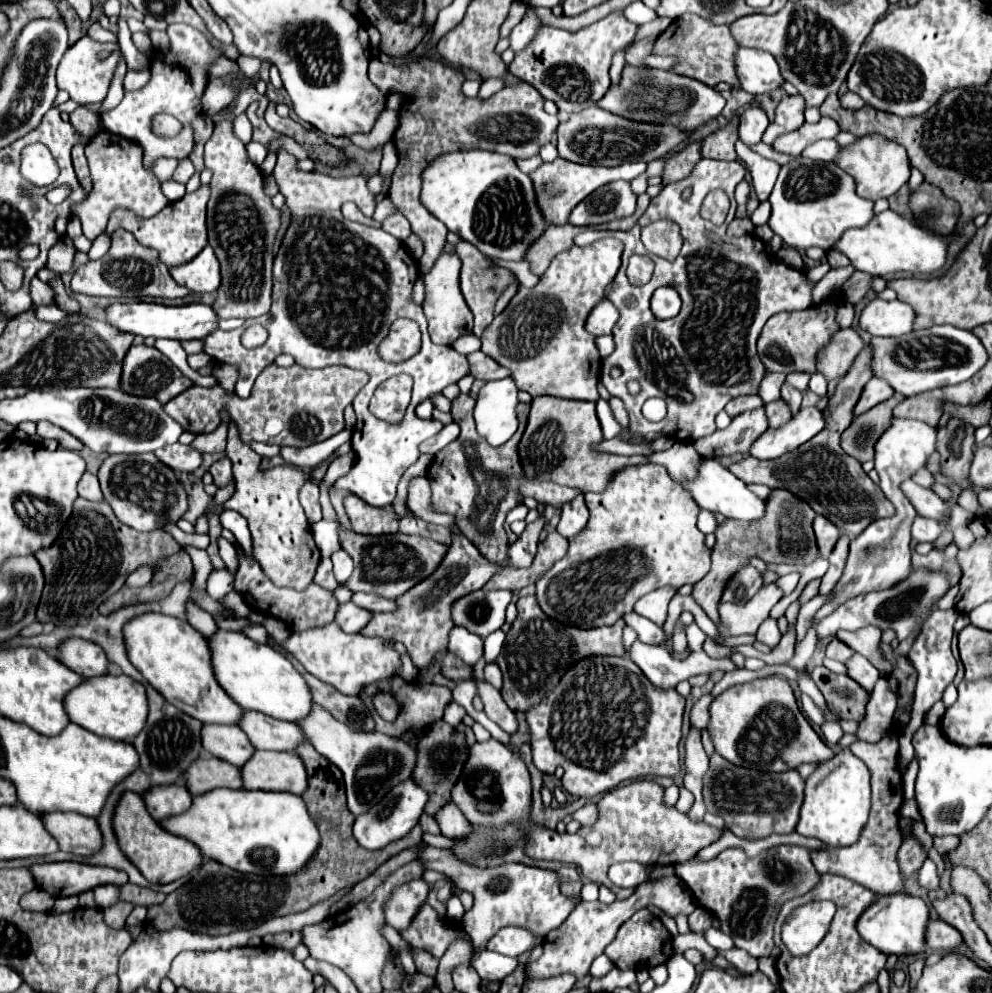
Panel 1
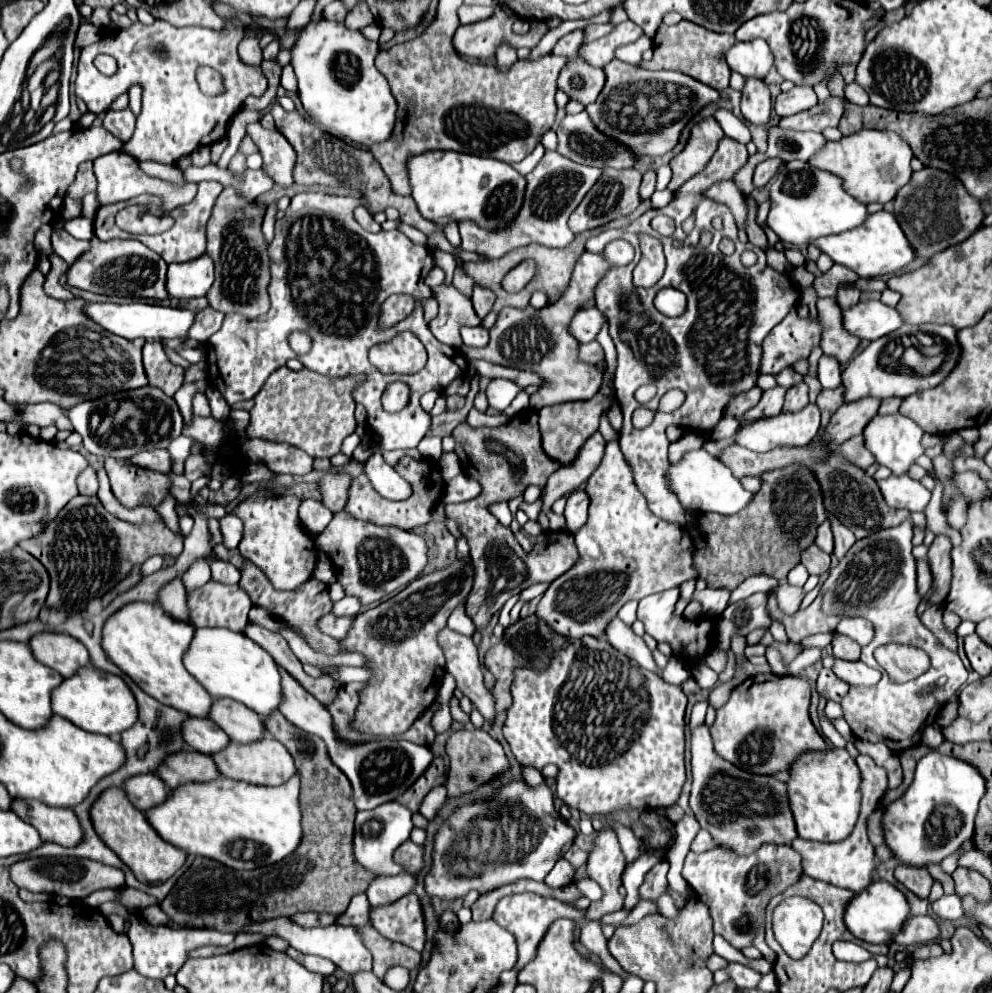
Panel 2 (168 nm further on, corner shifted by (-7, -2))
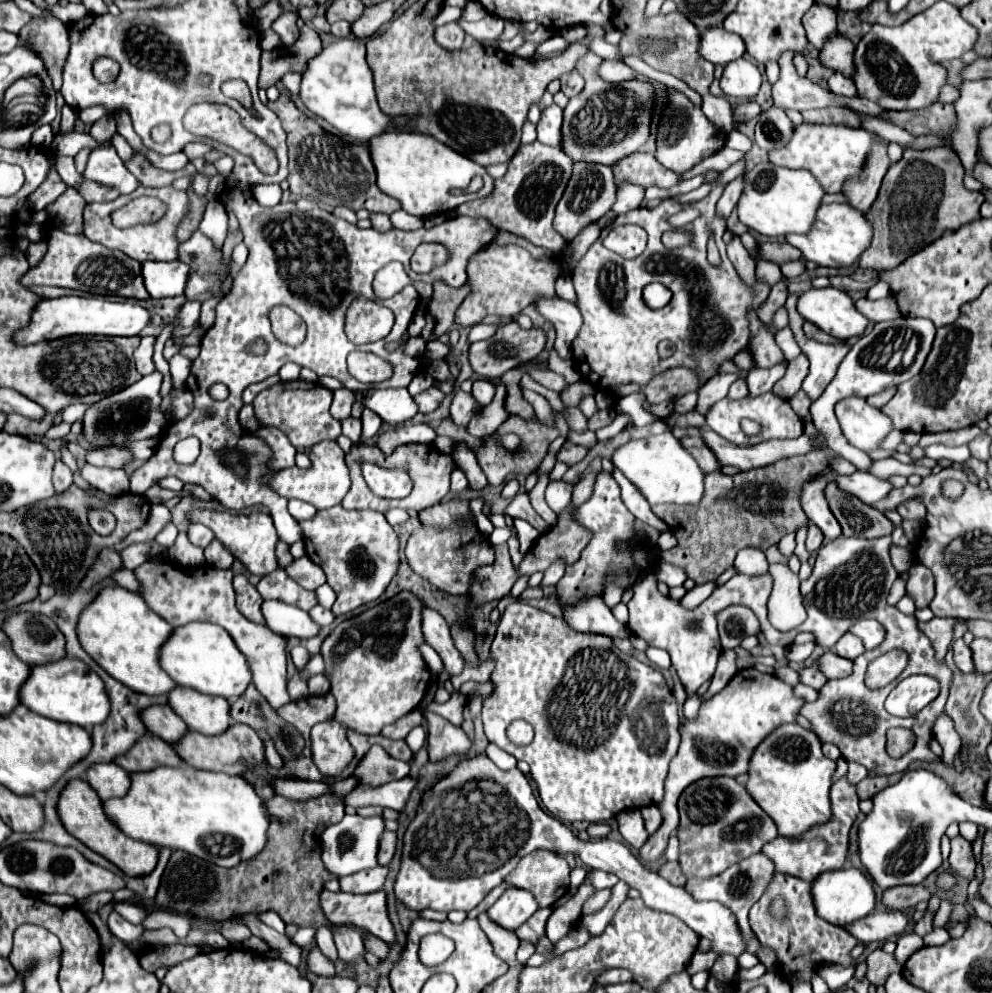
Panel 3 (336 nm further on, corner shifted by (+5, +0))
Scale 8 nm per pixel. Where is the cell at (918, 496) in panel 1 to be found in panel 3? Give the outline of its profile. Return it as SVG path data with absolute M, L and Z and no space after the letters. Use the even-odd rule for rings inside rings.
M858 470L854 474L850 474L850 476L836 474L834 482L842 492L852 494L852 496L860 498L866 504L874 504L874 502L886 498L886 494L892 488L888 480L882 480L882 478L876 478L876 476L868 474L868 472L858 472Z

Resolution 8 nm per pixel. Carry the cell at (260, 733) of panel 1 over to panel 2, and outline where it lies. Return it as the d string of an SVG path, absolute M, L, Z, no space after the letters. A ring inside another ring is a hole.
M216 700L210 720L214 720L236 744L250 744L266 736L264 718L234 700Z

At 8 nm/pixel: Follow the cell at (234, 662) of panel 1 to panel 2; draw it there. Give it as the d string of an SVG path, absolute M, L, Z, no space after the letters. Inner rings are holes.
M196 628L190 652L186 652L186 670L214 698L232 698L262 716L270 716L282 704L282 676L274 658L242 632L226 628Z

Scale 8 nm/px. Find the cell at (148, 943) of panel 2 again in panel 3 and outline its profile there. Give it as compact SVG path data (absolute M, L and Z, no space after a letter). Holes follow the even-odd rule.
M112 912L112 914L108 916L108 928L112 930L114 936L118 936L118 938L124 940L124 942L136 942L136 940L140 940L140 936L142 936L142 932L144 932L142 926L130 924L128 920L124 920L124 918L122 918L120 914L116 914L116 912Z

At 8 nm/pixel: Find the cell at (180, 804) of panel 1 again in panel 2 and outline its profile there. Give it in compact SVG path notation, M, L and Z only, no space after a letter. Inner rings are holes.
M134 776L134 780L128 780L124 784L124 788L134 804L142 808L142 812L148 812L150 808L170 798L170 788L158 776Z

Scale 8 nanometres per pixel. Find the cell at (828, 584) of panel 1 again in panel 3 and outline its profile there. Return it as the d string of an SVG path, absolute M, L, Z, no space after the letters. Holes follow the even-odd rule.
M818 474L818 478L814 476L808 482L804 482L802 494L800 494L802 510L806 512L808 520L812 524L816 524L824 532L826 542L842 536L842 530L838 526L838 520L830 512L830 506L828 506L826 498L824 498L824 488L826 488L828 482L830 482L830 476L828 474Z

